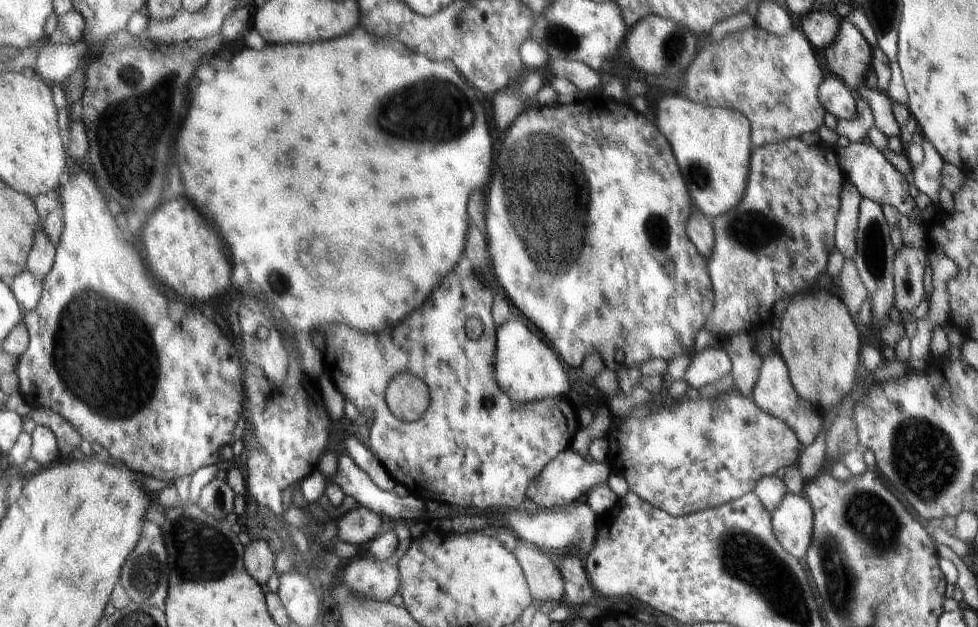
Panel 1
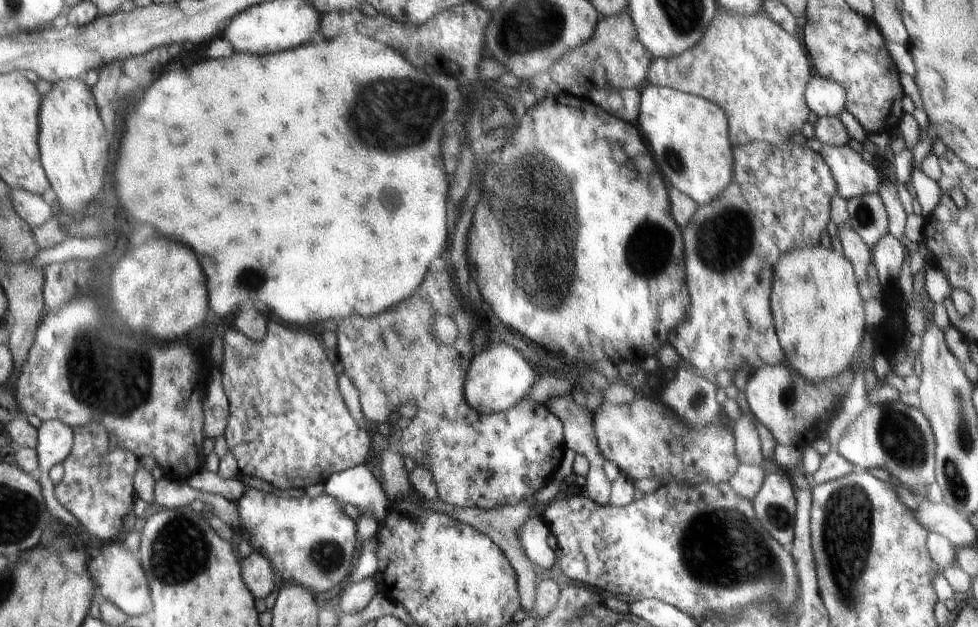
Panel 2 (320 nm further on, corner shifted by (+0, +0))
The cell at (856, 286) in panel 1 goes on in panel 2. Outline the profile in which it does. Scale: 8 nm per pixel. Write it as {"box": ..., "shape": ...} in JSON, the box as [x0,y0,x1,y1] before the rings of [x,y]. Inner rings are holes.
{"box":[838,222,872,282],"shape":[[[849,222],[838,227],[842,252],[853,266],[856,280],[860,282],[867,276],[866,268],[872,260],[871,248],[860,238]]]}

